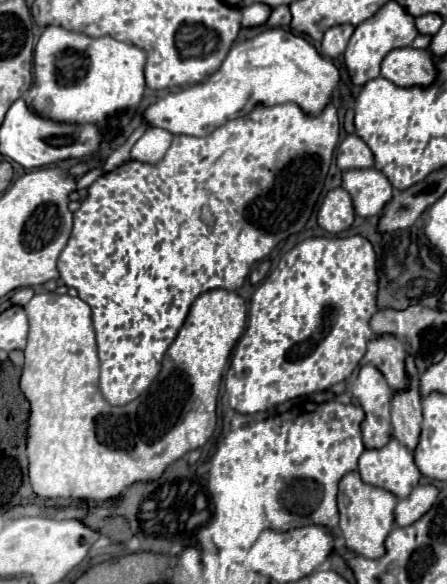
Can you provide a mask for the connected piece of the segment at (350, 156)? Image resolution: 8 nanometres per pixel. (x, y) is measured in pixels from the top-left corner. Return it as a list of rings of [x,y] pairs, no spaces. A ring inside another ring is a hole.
[[[348,134],[336,150],[336,164],[342,172],[344,170],[372,168],[374,166],[374,154],[356,134]]]

